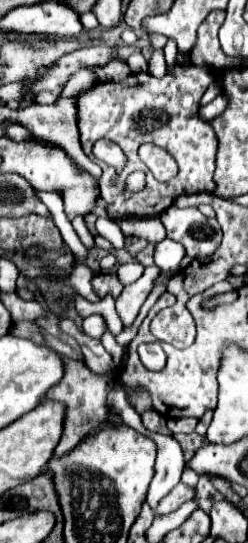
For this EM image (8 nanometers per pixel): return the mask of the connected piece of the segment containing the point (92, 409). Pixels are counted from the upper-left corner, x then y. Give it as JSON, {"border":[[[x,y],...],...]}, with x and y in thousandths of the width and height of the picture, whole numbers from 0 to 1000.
{"border":[[[258,659],[266,670],[266,685],[258,696],[222,711],[202,715],[194,733],[177,737],[226,737],[226,740],[258,740],[258,748],[274,748],[274,762],[258,773],[258,796],[250,807],[226,821],[226,840],[258,840],[274,836],[290,825],[315,821],[315,814],[363,799],[371,792],[387,792],[419,773],[435,773],[435,744],[427,744],[427,729],[452,718],[452,700],[395,692],[327,665],[282,663]]]}

